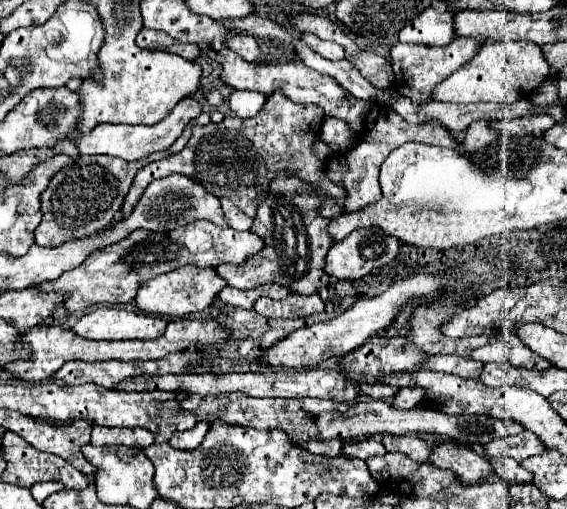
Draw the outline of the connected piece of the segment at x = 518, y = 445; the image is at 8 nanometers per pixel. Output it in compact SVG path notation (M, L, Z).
M522 431L514 437L506 437L506 439L494 439L494 441L484 445L484 453L488 459L512 457L516 461L522 461L530 455L538 455L538 453L542 453L542 449L546 449L546 447L530 431Z

